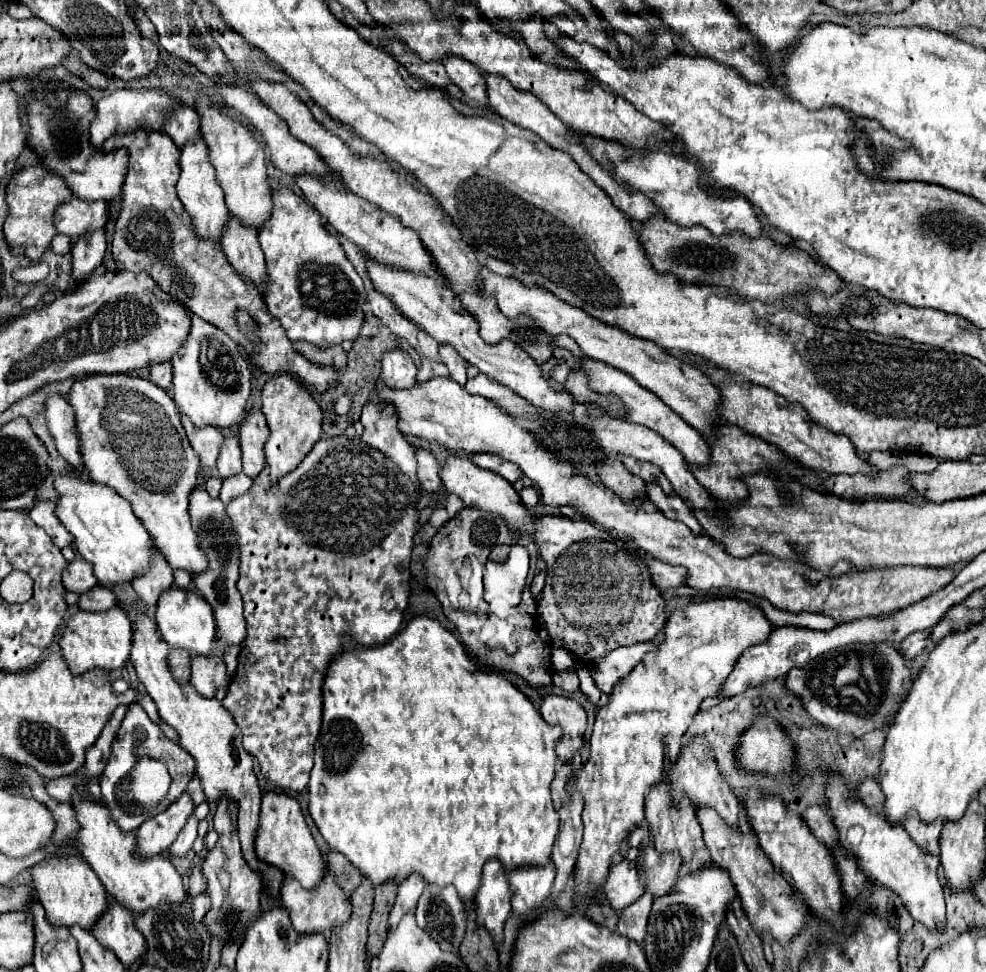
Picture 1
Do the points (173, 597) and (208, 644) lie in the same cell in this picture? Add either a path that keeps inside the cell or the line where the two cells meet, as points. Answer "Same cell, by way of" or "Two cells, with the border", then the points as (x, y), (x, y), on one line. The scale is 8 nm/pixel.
Same cell, by way of (176, 615)

